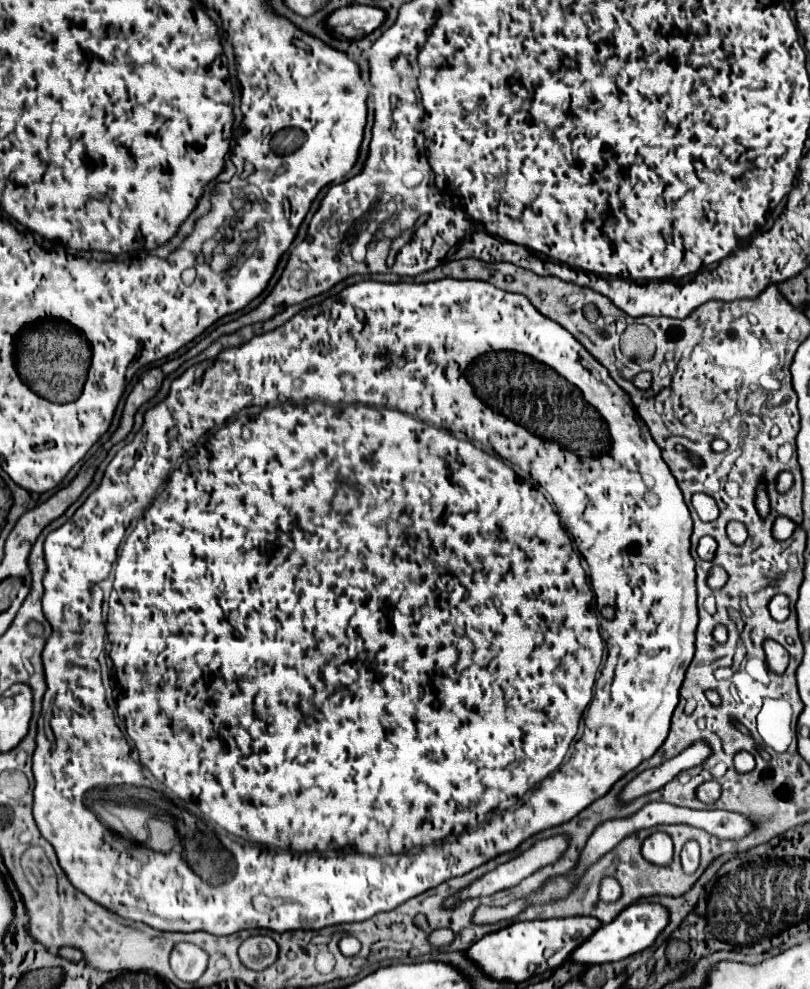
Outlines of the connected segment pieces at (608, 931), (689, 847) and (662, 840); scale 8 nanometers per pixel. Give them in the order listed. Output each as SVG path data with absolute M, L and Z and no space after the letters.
M633 903L631 907L623 909L619 913L619 917L615 917L611 923L601 925L599 931L595 931L595 935L591 935L591 939L587 939L587 943L583 943L583 947L579 947L579 951L575 951L575 955L571 955L571 959L577 963L587 963L587 965L627 959L627 957L651 947L655 943L655 939L659 937L659 933L667 927L667 923L669 923L669 909L665 905Z
M689 841L683 847L681 863L683 863L683 871L687 871L687 875L691 875L699 869L699 845L695 841Z
M653 833L643 841L643 857L653 865L669 865L673 857L673 843L667 833Z

